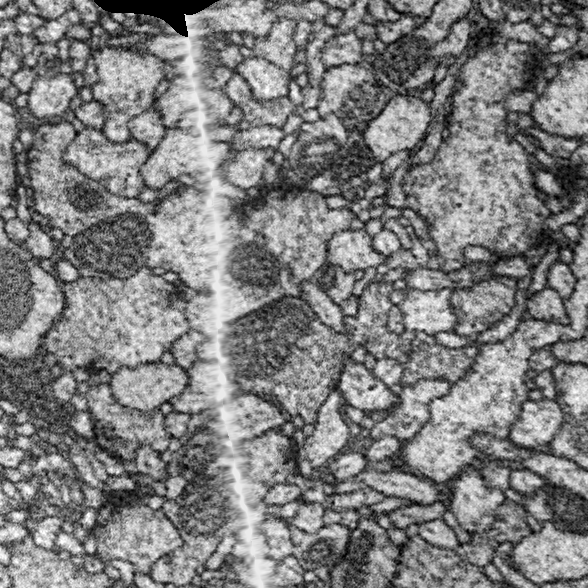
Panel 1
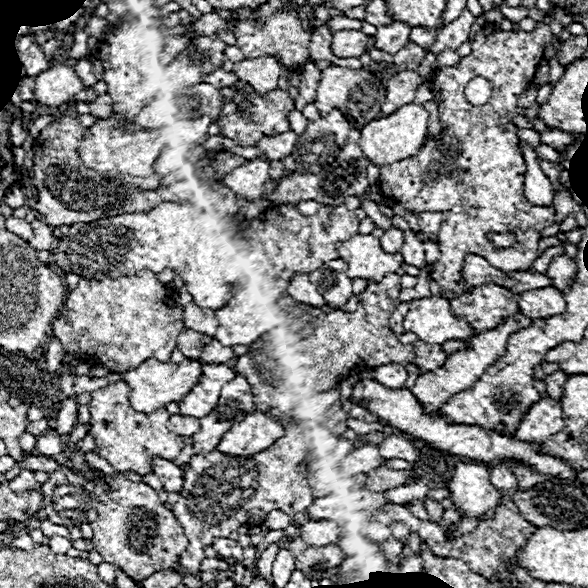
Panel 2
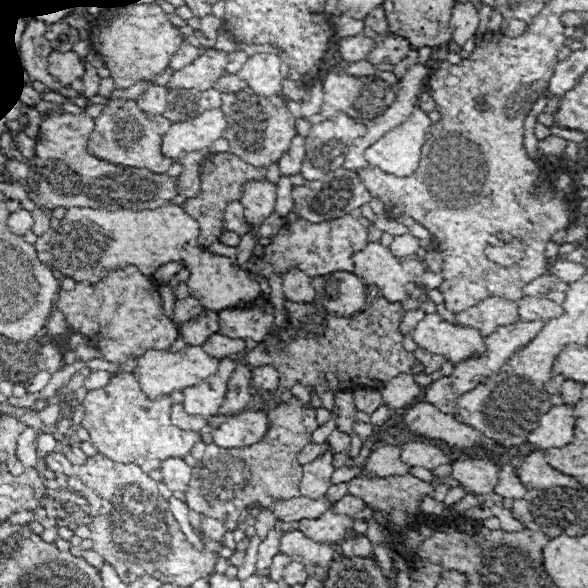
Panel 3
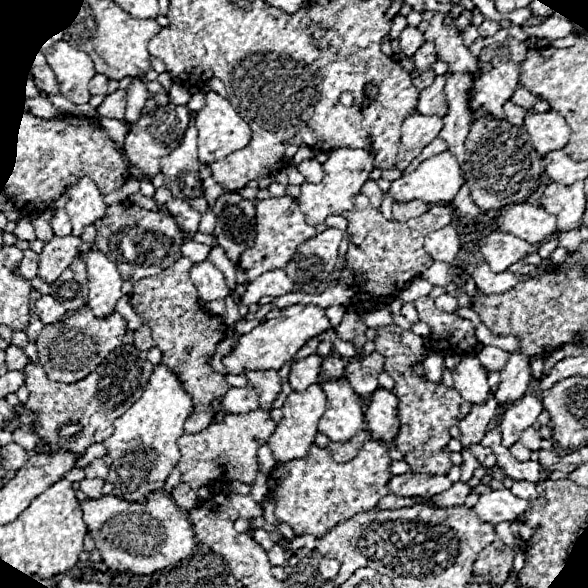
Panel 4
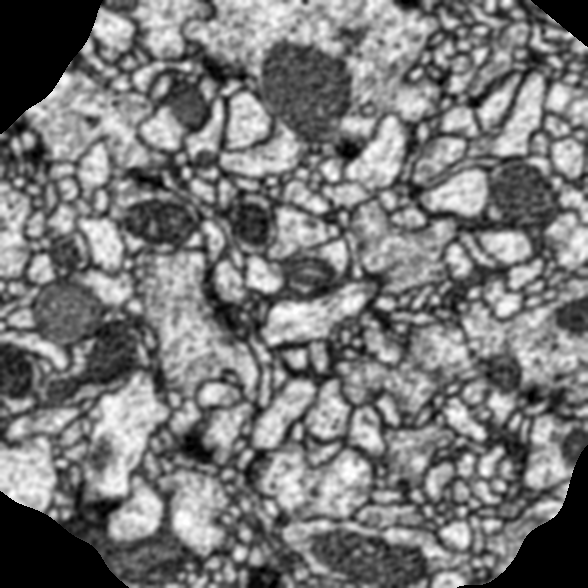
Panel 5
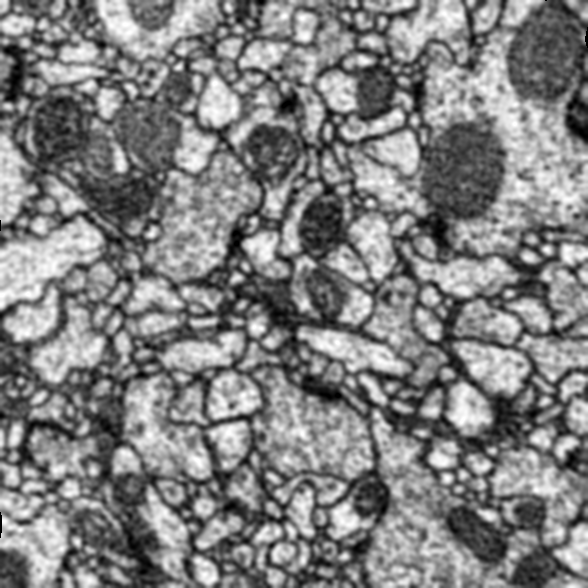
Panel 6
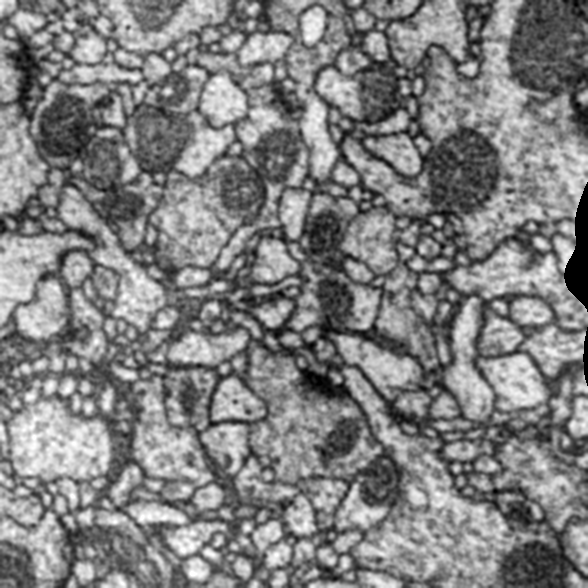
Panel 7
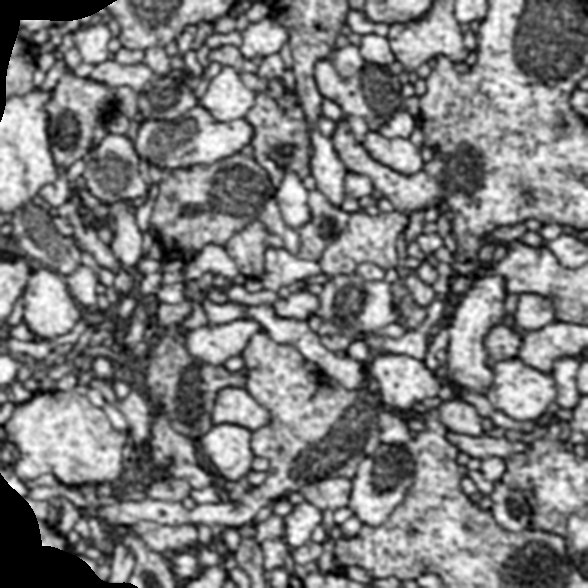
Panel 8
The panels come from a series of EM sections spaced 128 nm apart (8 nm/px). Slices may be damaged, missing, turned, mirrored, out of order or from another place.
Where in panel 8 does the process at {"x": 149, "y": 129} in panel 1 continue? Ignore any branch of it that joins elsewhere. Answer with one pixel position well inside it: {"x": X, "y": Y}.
{"x": 156, "y": 58}

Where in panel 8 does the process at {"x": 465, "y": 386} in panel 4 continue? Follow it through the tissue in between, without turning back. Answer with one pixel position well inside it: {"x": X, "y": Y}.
{"x": 300, "y": 523}

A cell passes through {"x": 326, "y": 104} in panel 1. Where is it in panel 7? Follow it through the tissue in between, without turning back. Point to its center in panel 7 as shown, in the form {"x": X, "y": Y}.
{"x": 369, "y": 96}

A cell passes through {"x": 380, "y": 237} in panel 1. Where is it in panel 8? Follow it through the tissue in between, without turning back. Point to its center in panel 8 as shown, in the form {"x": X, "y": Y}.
{"x": 429, "y": 244}

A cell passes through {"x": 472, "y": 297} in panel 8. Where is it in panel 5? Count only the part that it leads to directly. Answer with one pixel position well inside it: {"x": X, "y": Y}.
{"x": 507, "y": 247}

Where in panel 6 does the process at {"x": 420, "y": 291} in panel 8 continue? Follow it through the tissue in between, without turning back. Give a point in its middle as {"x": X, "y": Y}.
{"x": 428, "y": 325}

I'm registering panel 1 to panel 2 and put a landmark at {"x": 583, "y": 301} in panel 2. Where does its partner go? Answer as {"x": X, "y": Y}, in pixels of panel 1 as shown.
{"x": 584, "y": 300}

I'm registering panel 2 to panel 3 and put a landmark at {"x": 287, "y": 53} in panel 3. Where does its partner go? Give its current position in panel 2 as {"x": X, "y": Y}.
{"x": 284, "y": 45}

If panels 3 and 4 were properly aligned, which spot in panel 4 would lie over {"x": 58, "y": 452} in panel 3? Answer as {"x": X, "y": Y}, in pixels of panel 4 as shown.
{"x": 308, "y": 578}

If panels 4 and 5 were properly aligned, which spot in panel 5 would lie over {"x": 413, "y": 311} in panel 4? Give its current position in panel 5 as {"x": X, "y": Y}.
{"x": 410, "y": 328}

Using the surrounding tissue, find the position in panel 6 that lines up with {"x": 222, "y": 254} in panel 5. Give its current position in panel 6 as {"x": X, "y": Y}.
{"x": 279, "y": 213}

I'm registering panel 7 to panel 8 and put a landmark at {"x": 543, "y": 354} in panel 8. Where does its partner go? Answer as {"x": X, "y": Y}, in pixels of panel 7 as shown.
{"x": 543, "y": 354}

